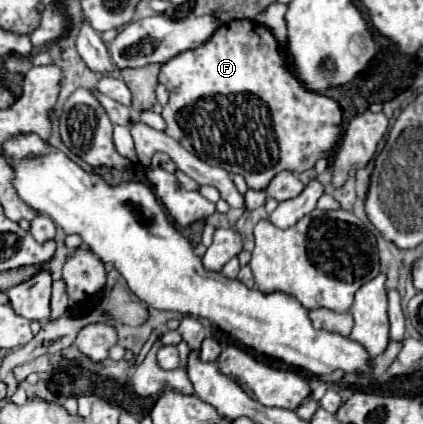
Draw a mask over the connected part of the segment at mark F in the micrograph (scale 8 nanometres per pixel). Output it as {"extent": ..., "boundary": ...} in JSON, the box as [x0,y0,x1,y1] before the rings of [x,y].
{"extent":[158,19,342,191],"boundary":[[[250,19],[224,23],[204,45],[182,51],[166,61],[160,69],[158,81],[170,93],[170,101],[162,109],[162,117],[166,121],[164,133],[208,165],[242,175],[248,187],[256,191],[266,189],[270,179],[284,169],[292,173],[312,169],[320,155],[330,155],[342,129],[342,111],[336,101],[322,93],[308,91],[294,77],[284,51],[270,29]]]}

